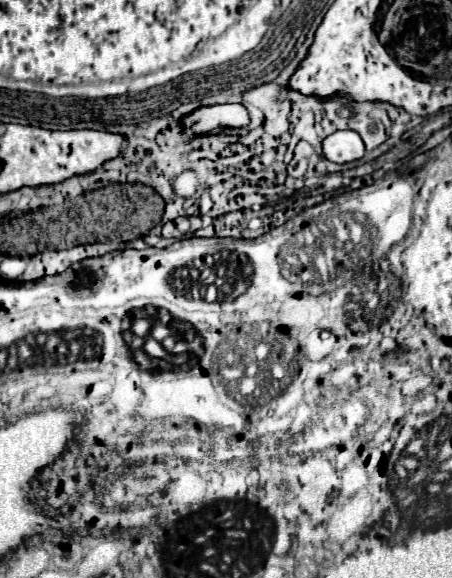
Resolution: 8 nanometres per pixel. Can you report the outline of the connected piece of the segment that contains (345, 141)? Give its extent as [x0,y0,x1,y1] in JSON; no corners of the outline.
[324,130,366,162]

